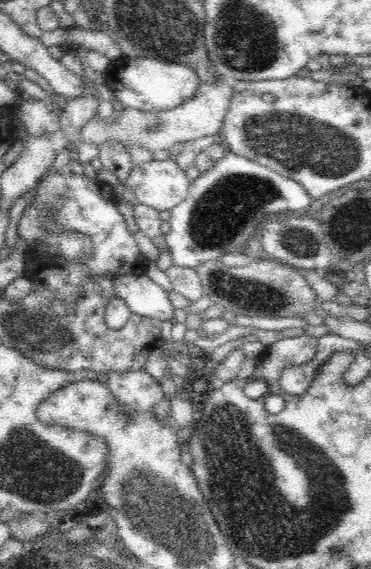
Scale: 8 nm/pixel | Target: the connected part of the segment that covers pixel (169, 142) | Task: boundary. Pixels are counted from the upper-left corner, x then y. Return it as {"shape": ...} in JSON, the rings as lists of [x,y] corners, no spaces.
{"shape":[[[221,79],[218,83],[207,84],[205,81],[200,82],[197,96],[175,110],[167,112],[140,112],[139,110],[126,109],[125,114],[119,117],[115,123],[109,123],[109,119],[97,119],[93,117],[82,130],[82,142],[96,142],[101,145],[105,140],[118,140],[127,148],[133,150],[136,144],[140,148],[149,148],[149,150],[163,150],[171,148],[177,142],[189,142],[203,136],[216,136],[222,127],[224,117],[230,105],[234,84]]]}

